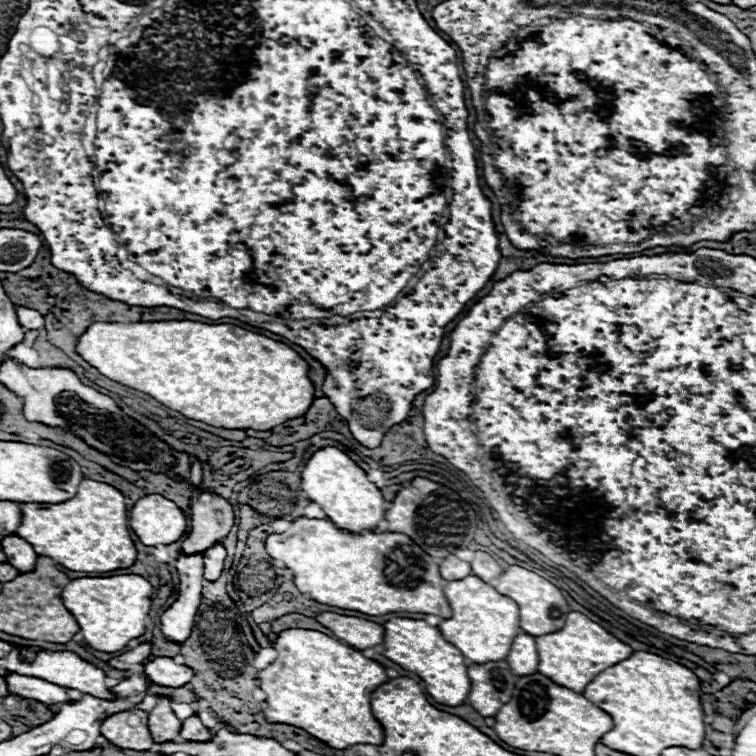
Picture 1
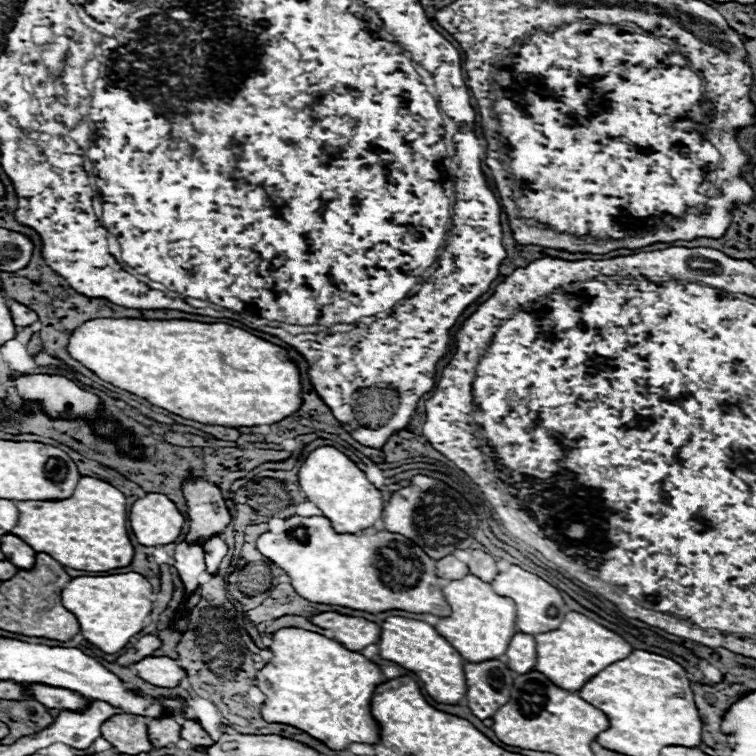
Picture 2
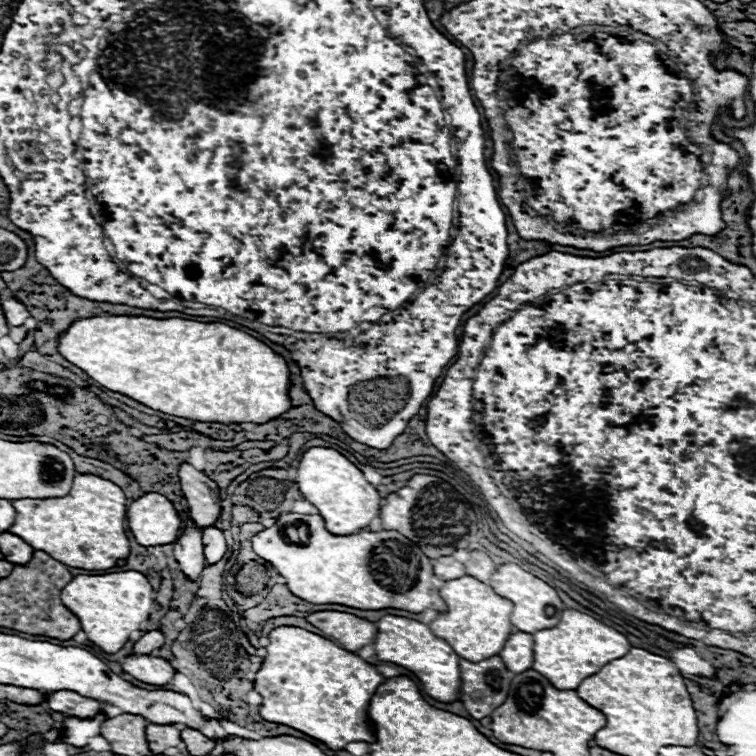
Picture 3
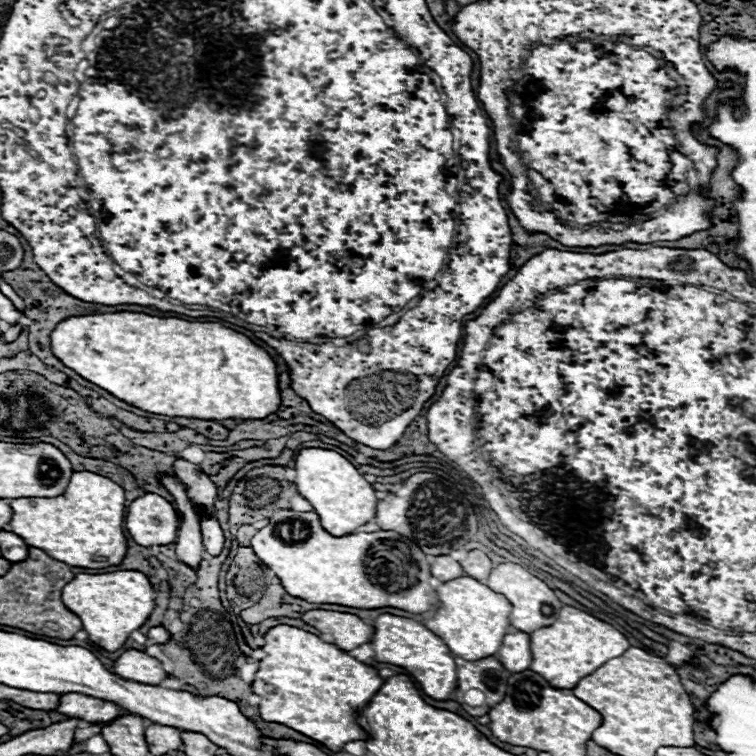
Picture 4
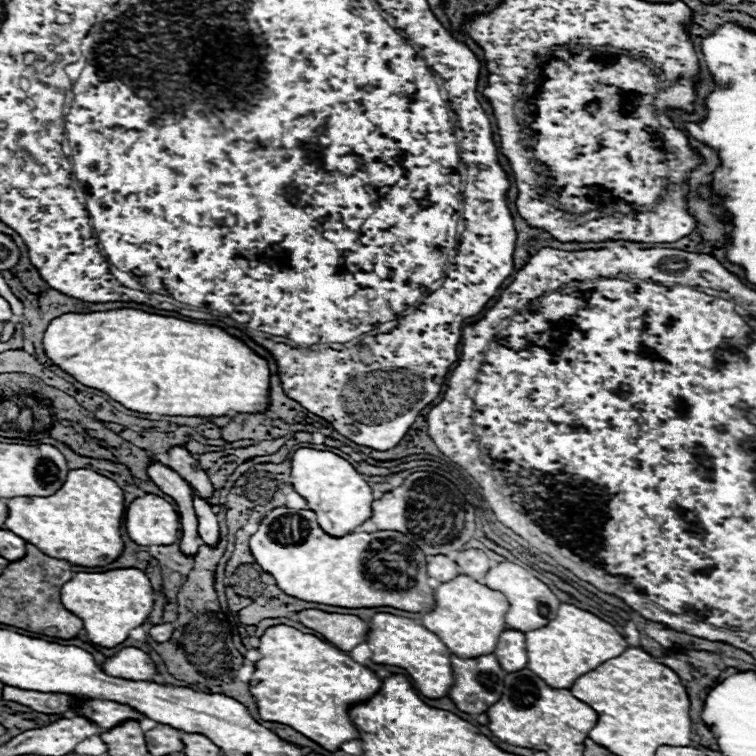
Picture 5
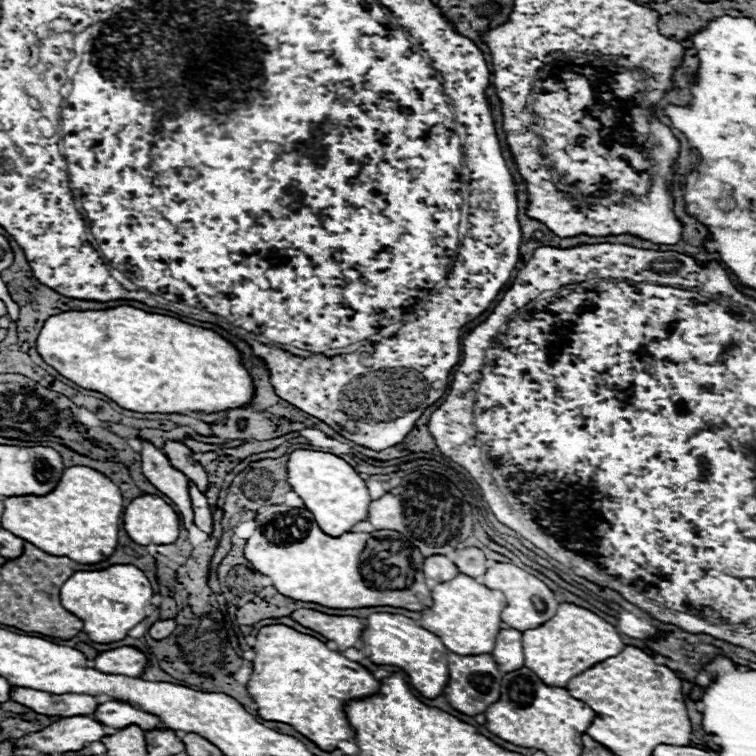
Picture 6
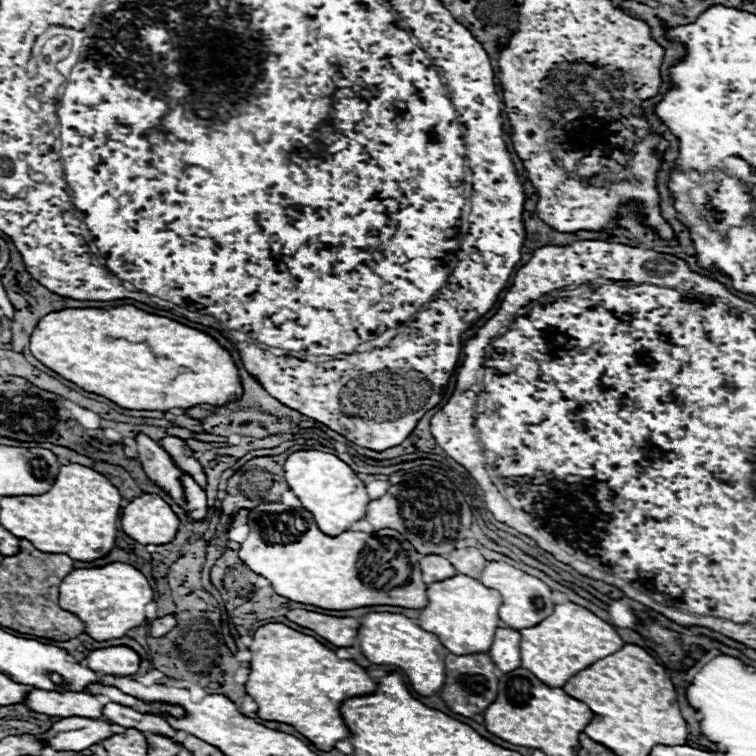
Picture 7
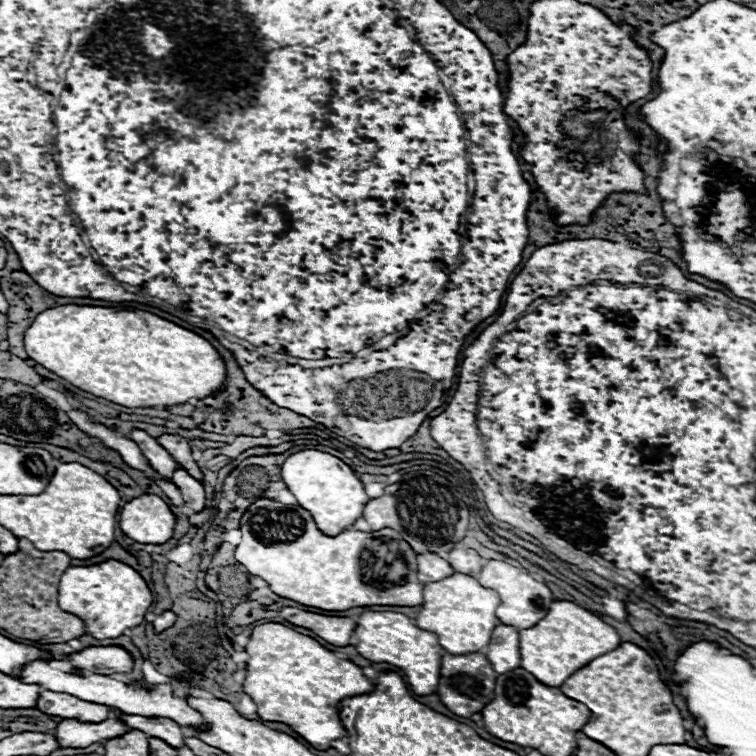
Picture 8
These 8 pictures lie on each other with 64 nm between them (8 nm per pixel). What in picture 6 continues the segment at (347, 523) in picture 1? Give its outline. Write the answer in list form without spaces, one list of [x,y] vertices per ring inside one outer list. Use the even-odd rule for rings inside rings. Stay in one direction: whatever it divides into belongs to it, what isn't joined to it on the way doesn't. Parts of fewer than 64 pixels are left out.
[[[294,450],[290,454],[286,470],[288,470],[288,484],[302,498],[306,510],[314,514],[314,520],[324,530],[324,534],[342,536],[344,532],[352,530],[356,522],[366,520],[368,504],[372,500],[366,482],[342,458],[318,450]]]

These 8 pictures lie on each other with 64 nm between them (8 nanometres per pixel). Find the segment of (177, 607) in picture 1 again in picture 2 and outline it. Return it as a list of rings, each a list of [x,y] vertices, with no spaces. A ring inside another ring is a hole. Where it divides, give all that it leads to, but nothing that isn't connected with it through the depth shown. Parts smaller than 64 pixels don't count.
[[[186,540],[176,544],[176,552],[174,552],[174,560],[176,560],[176,570],[184,582],[186,592],[192,592],[198,586],[200,574],[206,570],[204,566],[204,550],[200,544],[188,544]]]

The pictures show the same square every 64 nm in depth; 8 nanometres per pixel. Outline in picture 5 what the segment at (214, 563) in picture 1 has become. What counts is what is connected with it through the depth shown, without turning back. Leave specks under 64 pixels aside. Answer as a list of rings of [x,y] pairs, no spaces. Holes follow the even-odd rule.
[[[192,496],[194,500],[194,512],[196,512],[196,520],[198,520],[198,534],[202,536],[202,540],[210,546],[214,546],[218,542],[218,520],[216,520],[216,514],[212,512],[212,506],[202,500],[200,496]]]

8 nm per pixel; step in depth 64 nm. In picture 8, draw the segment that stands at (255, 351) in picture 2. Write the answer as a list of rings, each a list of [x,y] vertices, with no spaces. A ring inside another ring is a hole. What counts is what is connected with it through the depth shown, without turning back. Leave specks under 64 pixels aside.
[[[78,304],[48,308],[34,318],[30,328],[26,328],[24,350],[28,358],[68,380],[72,386],[128,408],[174,406],[188,402],[190,398],[208,396],[208,392],[224,386],[224,362],[208,340],[156,314],[136,308],[118,310]]]

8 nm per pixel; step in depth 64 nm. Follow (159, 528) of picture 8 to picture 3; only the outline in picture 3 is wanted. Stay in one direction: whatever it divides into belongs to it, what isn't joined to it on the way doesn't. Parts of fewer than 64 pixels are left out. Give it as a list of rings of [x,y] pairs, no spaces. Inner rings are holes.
[[[148,492],[134,500],[126,512],[128,528],[142,546],[164,546],[176,542],[182,518],[174,504],[156,492]]]

